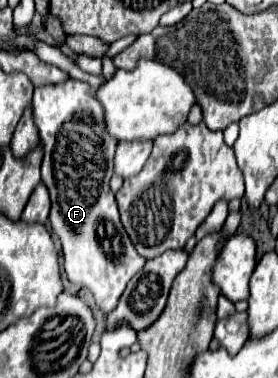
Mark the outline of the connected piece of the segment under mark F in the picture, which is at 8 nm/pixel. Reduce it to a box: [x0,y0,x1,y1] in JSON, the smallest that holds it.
[32,79,146,315]

